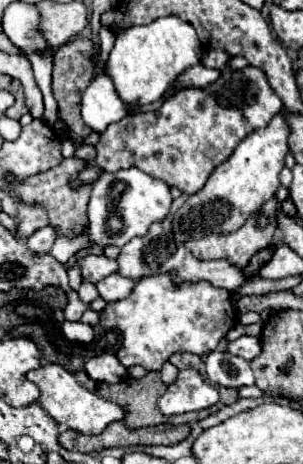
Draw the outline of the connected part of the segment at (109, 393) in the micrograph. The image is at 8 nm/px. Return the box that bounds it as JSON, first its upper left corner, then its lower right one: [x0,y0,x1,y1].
[76,371,214,429]

